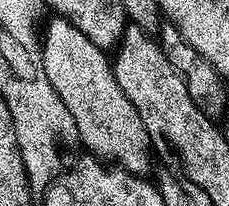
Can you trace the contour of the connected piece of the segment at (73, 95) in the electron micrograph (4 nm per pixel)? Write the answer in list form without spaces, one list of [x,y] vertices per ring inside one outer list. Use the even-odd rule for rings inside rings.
[[[51,18],[46,32],[41,32],[40,46],[44,73],[52,89],[68,105],[72,121],[76,121],[77,138],[82,139],[89,154],[120,166],[134,175],[145,176],[152,160],[148,129],[136,113],[136,105],[124,97],[124,89],[116,85],[114,68],[107,52],[102,51],[76,25],[66,19]],[[110,159],[110,160],[109,160]]]

